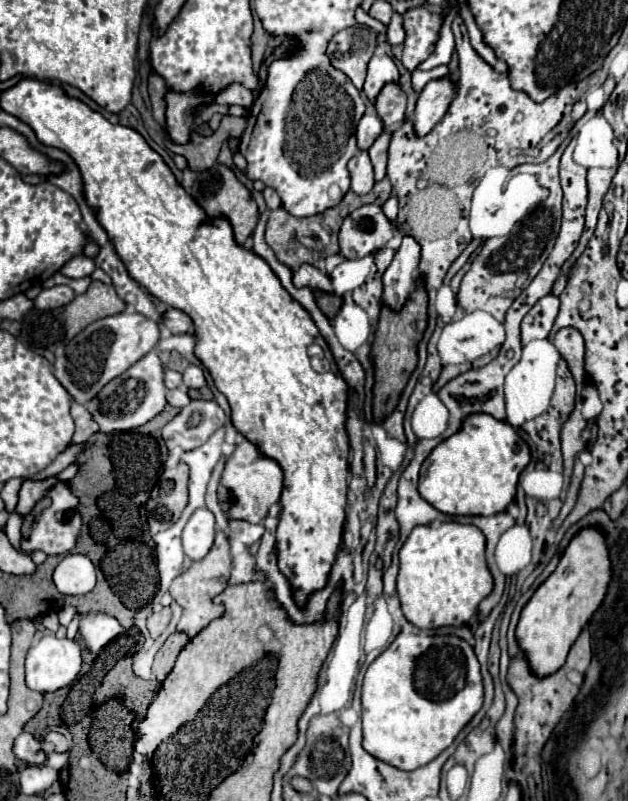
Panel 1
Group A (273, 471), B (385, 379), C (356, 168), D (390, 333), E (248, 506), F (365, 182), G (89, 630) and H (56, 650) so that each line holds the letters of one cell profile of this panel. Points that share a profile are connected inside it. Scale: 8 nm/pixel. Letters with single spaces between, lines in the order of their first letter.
A E
B D
C F
G
H

